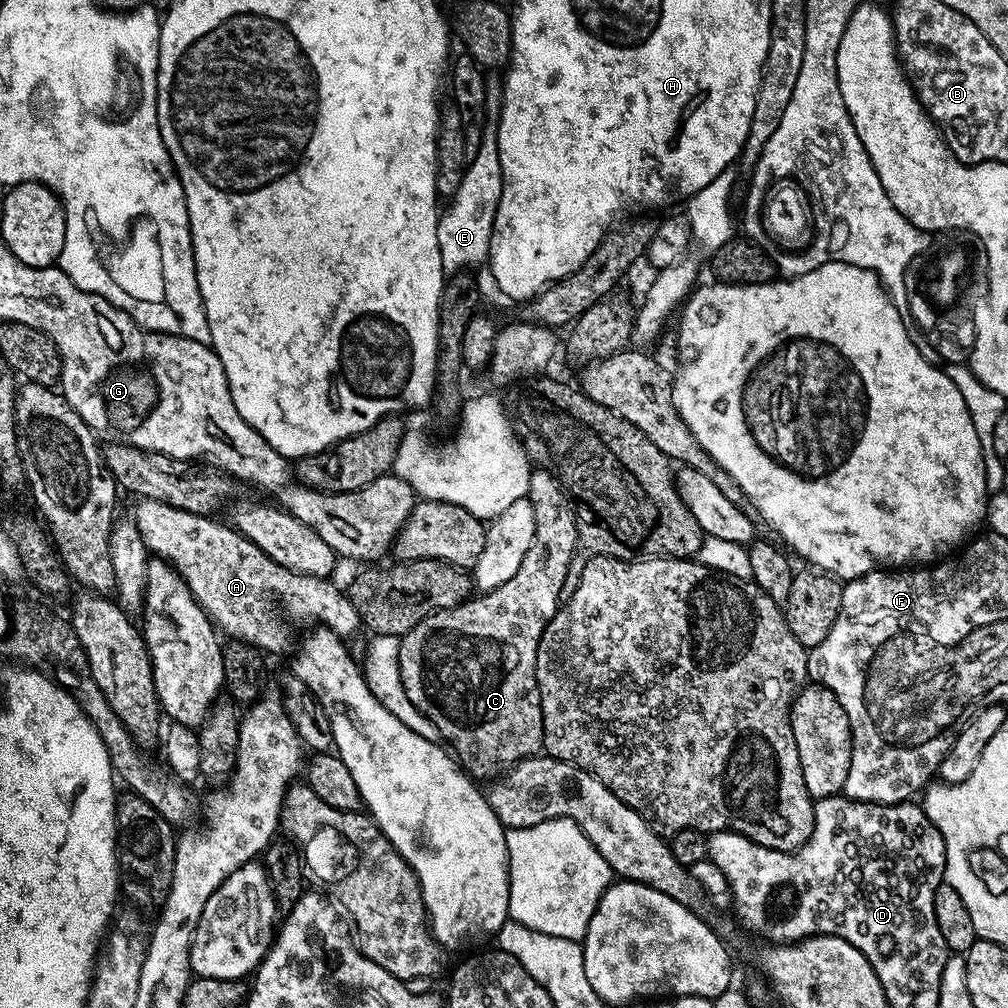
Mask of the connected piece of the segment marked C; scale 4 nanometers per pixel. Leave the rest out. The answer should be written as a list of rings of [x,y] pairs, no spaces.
[[[536,468],[533,471],[530,482],[528,483],[529,502],[534,508],[534,522],[536,523],[536,537],[533,545],[530,546],[529,552],[522,559],[521,568],[508,582],[498,586],[492,592],[485,592],[477,595],[475,598],[469,598],[463,604],[456,608],[442,608],[427,616],[418,626],[414,626],[404,636],[400,637],[400,649],[398,650],[398,666],[401,672],[402,686],[405,688],[406,697],[418,708],[438,728],[441,737],[456,747],[455,755],[462,765],[464,772],[468,776],[475,778],[477,781],[491,781],[493,778],[500,778],[507,773],[509,768],[522,760],[528,759],[529,756],[535,756],[544,747],[544,727],[542,726],[542,706],[540,705],[540,691],[536,681],[536,651],[540,645],[542,634],[546,626],[555,617],[558,611],[558,605],[561,603],[562,595],[560,591],[564,588],[564,583],[568,580],[568,567],[572,564],[572,555],[578,552],[578,533],[576,531],[576,513],[569,507],[570,500],[566,495],[563,486],[559,484],[555,476],[545,468]]]

